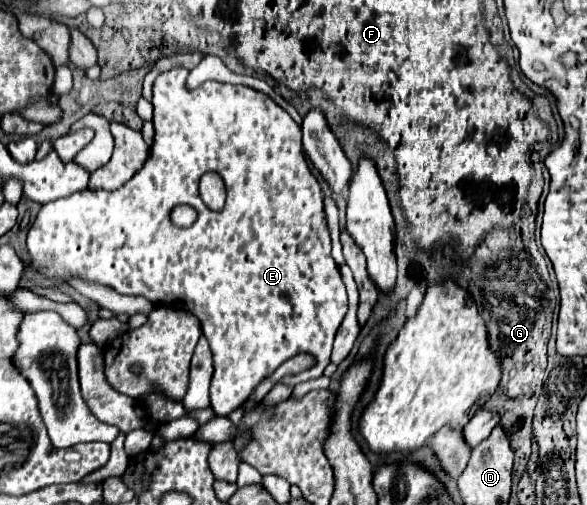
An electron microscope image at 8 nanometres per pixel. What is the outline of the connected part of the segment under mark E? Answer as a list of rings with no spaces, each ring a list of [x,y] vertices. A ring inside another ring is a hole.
[[[171,68],[167,72],[161,72],[155,78],[153,84],[153,126],[155,126],[155,144],[151,146],[151,154],[145,162],[145,166],[121,188],[117,190],[83,190],[75,192],[67,198],[53,200],[49,204],[43,204],[35,222],[29,228],[27,234],[27,248],[33,260],[33,268],[47,274],[53,280],[67,280],[67,278],[85,278],[91,282],[99,282],[105,286],[111,286],[119,294],[127,296],[143,296],[151,300],[155,306],[175,306],[175,308],[185,308],[187,312],[195,314],[201,324],[205,326],[205,338],[209,340],[209,347],[213,355],[213,380],[211,380],[211,408],[217,416],[227,416],[231,414],[237,406],[241,406],[249,394],[255,390],[255,386],[267,378],[275,368],[279,368],[285,360],[297,356],[297,354],[311,354],[315,358],[315,366],[293,376],[285,376],[283,384],[295,386],[299,382],[319,378],[325,370],[325,366],[331,362],[331,346],[335,332],[347,312],[347,292],[345,284],[339,274],[339,266],[331,258],[331,238],[329,238],[329,228],[327,228],[327,216],[323,210],[323,192],[317,182],[317,178],[311,174],[307,160],[303,158],[303,148],[301,148],[301,128],[293,122],[293,118],[277,106],[269,96],[249,88],[249,86],[233,86],[233,84],[221,84],[221,82],[203,82],[195,90],[185,88],[185,78],[187,78],[187,68]],[[205,172],[217,172],[222,177],[227,190],[227,202],[225,202],[221,212],[209,210],[197,192],[199,178]],[[187,204],[197,210],[197,220],[189,228],[177,228],[169,220],[169,212],[173,206]]]

